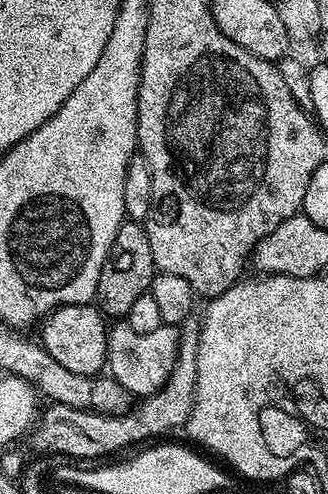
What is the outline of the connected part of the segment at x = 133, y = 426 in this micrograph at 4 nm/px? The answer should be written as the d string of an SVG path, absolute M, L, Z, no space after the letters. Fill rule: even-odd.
M188 321L182 324L181 334L179 337L179 352L177 353L177 361L173 365L173 373L169 377L169 381L157 393L153 393L152 395L148 395L146 397L140 398L138 402L136 402L139 403L136 405L136 407L134 404L134 406L124 411L123 414L121 415L102 415L101 413L97 413L96 411L82 411L81 409L73 409L69 405L61 405L60 403L51 403L50 406L48 406L49 408L48 411L46 408L46 410L44 410L42 414L38 416L37 422L33 430L30 432L29 440L31 439L32 445L35 446L36 449L39 451L52 451L52 453L55 455L68 455L68 457L66 458L71 461L81 461L77 459L97 459L93 461L103 461L108 458L106 457L106 455L111 455L114 453L114 451L123 451L126 449L126 447L133 446L134 443L141 443L139 445L143 445L146 444L148 441L158 440L160 437L163 437L163 436L158 437L158 435L163 435L166 433L166 431L173 430L174 427L182 428L184 424L186 424L187 419L191 416L191 410L193 409L193 405L195 404L195 386L197 385L197 349L199 348L199 328L200 328L200 324L195 321Z

